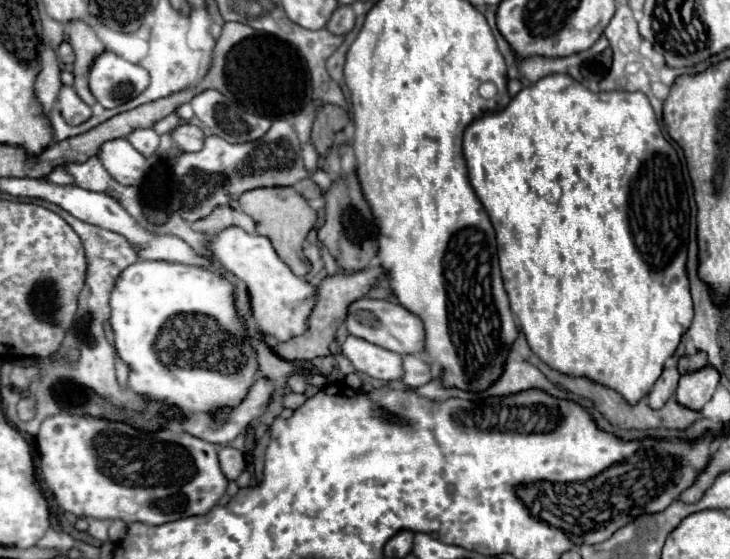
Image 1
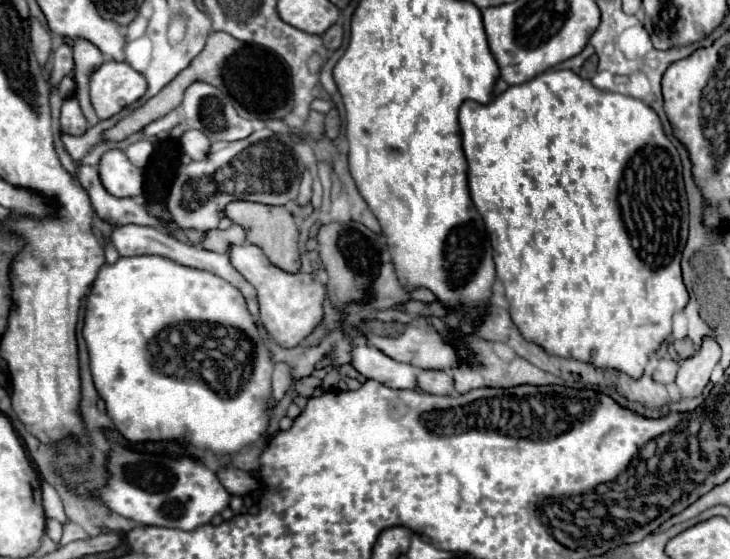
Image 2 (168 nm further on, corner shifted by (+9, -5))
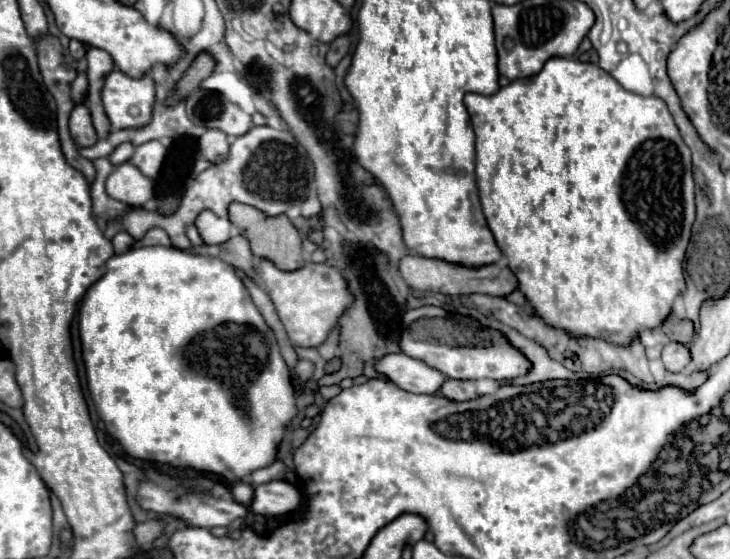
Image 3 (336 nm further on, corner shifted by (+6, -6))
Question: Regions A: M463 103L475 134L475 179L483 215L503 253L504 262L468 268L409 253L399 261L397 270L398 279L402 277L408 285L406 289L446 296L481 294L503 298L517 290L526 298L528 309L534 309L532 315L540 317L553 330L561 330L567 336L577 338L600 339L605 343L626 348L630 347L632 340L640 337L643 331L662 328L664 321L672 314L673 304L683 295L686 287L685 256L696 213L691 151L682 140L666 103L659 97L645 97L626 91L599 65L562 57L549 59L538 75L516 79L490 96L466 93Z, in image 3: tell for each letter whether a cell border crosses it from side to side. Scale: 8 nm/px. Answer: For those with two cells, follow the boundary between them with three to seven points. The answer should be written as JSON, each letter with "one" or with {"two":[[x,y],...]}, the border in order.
{"A":{"two":[[503,262],[515,276],[517,289]]}}

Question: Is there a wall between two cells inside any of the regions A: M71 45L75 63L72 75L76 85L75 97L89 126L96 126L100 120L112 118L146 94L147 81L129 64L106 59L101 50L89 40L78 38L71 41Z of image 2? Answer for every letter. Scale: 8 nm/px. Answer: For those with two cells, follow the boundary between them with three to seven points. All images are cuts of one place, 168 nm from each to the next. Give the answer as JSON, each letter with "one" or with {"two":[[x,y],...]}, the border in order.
{"A":{"two":[[105,58],[92,72],[89,79],[89,98],[96,115],[100,119]]}}

